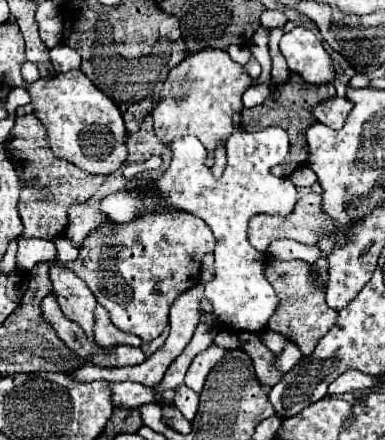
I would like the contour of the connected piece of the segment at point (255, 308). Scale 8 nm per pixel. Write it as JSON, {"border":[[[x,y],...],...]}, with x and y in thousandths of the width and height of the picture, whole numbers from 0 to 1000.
{"border":[[[696,286],[670,300],[608,291],[587,318],[592,373],[566,409],[535,373],[540,341],[509,309],[452,314],[436,336],[447,355],[442,377],[426,395],[400,405],[395,423],[281,441],[260,459],[260,477],[291,509],[338,509],[364,495],[374,477],[395,473],[457,473],[525,495],[561,541],[556,632],[530,659],[530,677],[551,691],[561,732],[587,750],[686,750],[727,682],[686,627],[691,577],[655,564],[639,518],[665,486],[743,495],[774,459],[774,427],[748,405],[717,405],[701,395],[701,382],[732,373],[753,345],[743,295],[722,286]]]}

